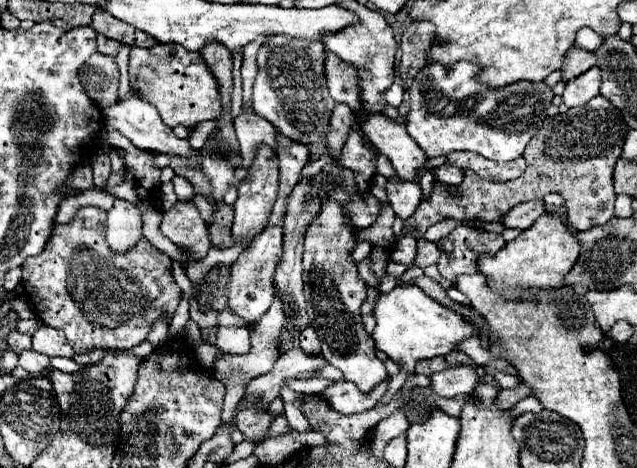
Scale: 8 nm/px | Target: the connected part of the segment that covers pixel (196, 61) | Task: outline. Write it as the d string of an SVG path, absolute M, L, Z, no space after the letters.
M156 43L148 49L134 45L130 49L130 85L134 87L136 97L152 103L158 109L168 127L194 127L202 121L214 119L220 109L218 83L214 83L214 77L210 71L206 71L202 55L186 51L178 45Z

